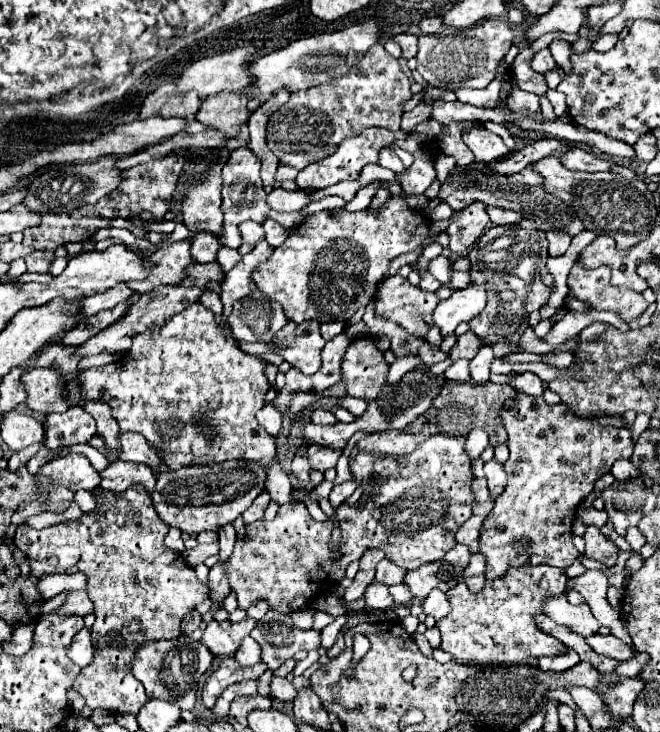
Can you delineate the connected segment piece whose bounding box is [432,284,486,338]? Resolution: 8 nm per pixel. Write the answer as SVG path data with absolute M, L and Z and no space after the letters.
M468 286L464 290L454 290L454 294L446 300L442 300L432 314L434 326L440 328L442 338L454 334L456 326L460 322L470 322L472 316L476 316L486 306L486 294L484 286Z

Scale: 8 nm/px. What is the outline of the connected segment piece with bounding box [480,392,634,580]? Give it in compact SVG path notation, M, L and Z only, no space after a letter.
M516 392L514 398L504 402L504 410L500 412L502 424L508 432L508 448L510 458L504 464L508 474L508 484L504 492L496 498L496 504L482 526L482 546L480 552L486 558L486 578L496 580L502 578L510 568L536 566L536 564L552 564L558 568L568 568L578 558L578 550L572 544L572 520L576 518L578 504L594 490L594 482L608 474L612 464L618 458L632 458L632 436L628 428L600 426L598 422L586 420L578 416L572 408L558 402L550 406L542 396L528 396L524 392Z

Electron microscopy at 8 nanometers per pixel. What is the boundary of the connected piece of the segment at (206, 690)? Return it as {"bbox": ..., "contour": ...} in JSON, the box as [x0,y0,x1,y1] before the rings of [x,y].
{"bbox":[202,658,266,708],"contour":[[[224,658],[220,662],[220,666],[210,672],[210,676],[208,676],[208,680],[206,680],[204,688],[202,688],[204,706],[212,708],[216,704],[218,696],[230,684],[236,684],[236,682],[242,682],[242,680],[258,680],[264,670],[266,670],[264,662],[260,662],[256,666],[250,666],[250,668],[242,668],[240,664],[236,664],[234,658]]]}

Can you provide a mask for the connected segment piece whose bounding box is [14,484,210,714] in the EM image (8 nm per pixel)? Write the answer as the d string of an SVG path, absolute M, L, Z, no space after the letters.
M134 484L124 492L112 492L112 490L94 490L96 498L96 512L84 512L78 520L60 522L42 530L30 528L28 524L20 524L14 534L16 546L30 558L30 572L32 576L42 574L56 574L56 570L62 572L82 572L88 576L88 596L94 604L94 616L96 622L92 626L92 634L108 634L106 644L110 648L96 648L96 654L92 658L92 664L88 668L82 668L80 678L76 680L74 690L80 692L80 696L86 700L86 706L96 710L110 710L112 714L130 712L136 714L140 706L148 700L142 682L132 674L132 660L138 648L146 642L154 640L176 640L182 630L180 622L182 618L192 612L200 602L208 598L208 586L196 580L194 568L184 562L184 558L164 546L164 536L168 534L170 526L160 520L152 506L152 496L142 484Z

